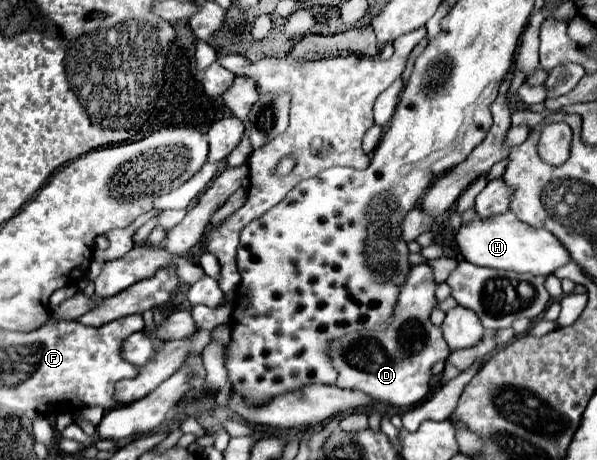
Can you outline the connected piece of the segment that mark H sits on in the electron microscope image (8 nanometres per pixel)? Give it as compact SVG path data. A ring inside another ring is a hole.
M512 212L492 218L476 218L470 224L462 224L462 228L456 232L456 248L464 260L476 266L530 272L542 276L552 274L556 268L570 260L566 248L546 228L526 226Z

